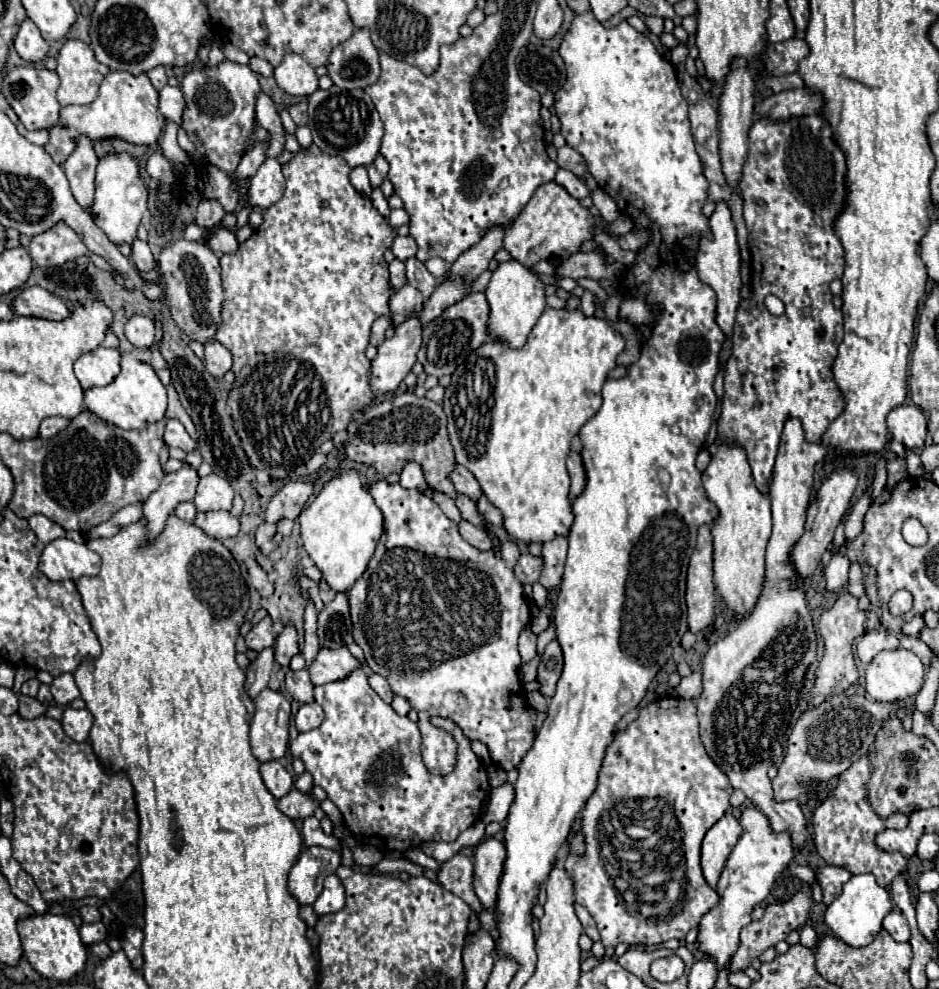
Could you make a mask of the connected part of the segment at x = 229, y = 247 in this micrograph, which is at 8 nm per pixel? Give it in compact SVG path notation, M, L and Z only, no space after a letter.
M225 228L207 234L207 236L205 236L205 242L209 244L211 250L215 250L215 252L219 252L219 254L233 254L233 252L237 252L237 248L239 248L239 244L237 244L237 240L235 240L235 234L231 234L231 232L225 230Z

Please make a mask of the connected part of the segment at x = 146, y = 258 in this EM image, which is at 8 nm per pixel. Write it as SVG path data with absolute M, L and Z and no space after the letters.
M135 238L135 242L131 244L131 258L141 272L151 272L155 268L155 258L153 258L147 242L143 242L143 240Z

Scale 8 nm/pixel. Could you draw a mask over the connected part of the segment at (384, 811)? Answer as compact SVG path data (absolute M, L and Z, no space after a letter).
M363 668L353 670L353 672L351 672L349 676L345 676L343 680L329 682L329 684L323 684L323 686L315 686L315 702L319 702L319 704L323 706L325 720L323 720L323 724L321 724L319 728L309 730L309 732L301 732L301 734L291 742L291 754L293 754L293 758L301 758L301 760L305 762L307 772L311 772L311 776L313 776L313 784L315 784L315 786L321 786L321 788L327 792L329 800L341 810L345 824L351 828L353 836L355 836L359 842L375 844L375 846L379 846L381 850L401 850L401 852L405 852L405 850L409 850L411 846L421 846L423 842L429 842L429 840L435 840L435 842L451 842L451 840L455 840L463 830L467 830L473 822L479 820L481 808L483 808L483 804L485 804L485 800L487 800L487 792L489 792L489 778L487 778L487 772L485 772L481 760L473 754L469 740L465 738L463 730L461 730L457 724L453 724L453 722L447 720L447 718L431 718L431 724L435 724L437 728L453 734L453 736L455 736L455 742L457 742L457 764L455 764L455 770L453 770L451 774L447 774L447 776L435 776L435 774L431 774L431 772L425 768L425 764L423 764L423 758L421 758L421 734L419 734L417 722L411 722L407 716L399 716L389 704L385 704L385 702L381 700L381 698L373 692L373 688L369 686L367 674L365 674Z

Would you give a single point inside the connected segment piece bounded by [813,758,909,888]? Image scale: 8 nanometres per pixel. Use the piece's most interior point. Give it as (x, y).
(844, 825)

